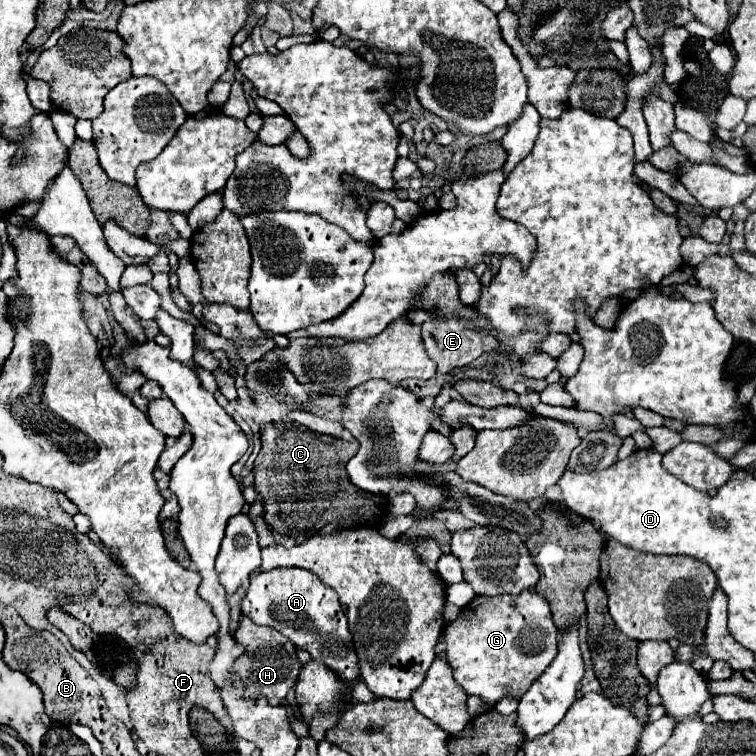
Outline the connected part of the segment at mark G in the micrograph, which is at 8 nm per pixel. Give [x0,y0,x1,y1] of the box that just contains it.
[436,589,558,707]

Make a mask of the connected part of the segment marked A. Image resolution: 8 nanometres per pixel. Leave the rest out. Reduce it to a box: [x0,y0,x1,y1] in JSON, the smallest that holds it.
[240,567,360,683]

